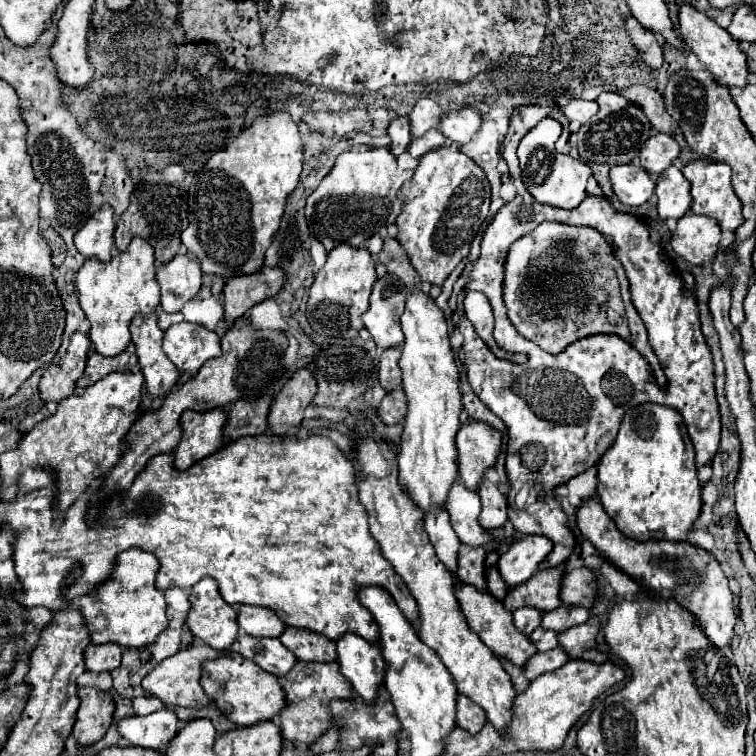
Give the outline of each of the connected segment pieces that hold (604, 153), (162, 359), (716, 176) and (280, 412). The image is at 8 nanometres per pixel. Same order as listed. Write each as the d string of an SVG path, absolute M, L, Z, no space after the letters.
M602 93L598 99L598 113L582 125L576 133L578 141L578 155L584 163L606 163L606 165L620 165L620 163L634 163L638 157L638 149L642 149L642 141L650 137L650 121L638 105L632 105L618 93Z
M150 313L150 317L134 317L130 325L132 343L136 347L138 365L146 379L148 393L152 397L166 397L172 387L180 379L180 371L162 351L162 331L158 327L158 315Z
M696 159L696 161L690 161L682 169L682 173L692 185L692 205L690 205L692 213L714 217L720 223L722 231L736 231L742 225L742 221L744 221L742 203L736 197L732 183L730 183L730 165L714 163L708 159Z
M308 369L296 371L270 407L268 429L274 435L284 437L286 431L300 427L304 419L304 409L312 403L314 395L316 395L314 375Z

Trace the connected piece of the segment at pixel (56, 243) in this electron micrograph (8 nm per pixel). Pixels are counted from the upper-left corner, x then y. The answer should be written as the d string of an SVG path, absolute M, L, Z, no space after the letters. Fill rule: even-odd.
M46 229L42 235L44 235L44 239L48 241L48 245L52 249L52 263L54 263L54 267L60 267L64 257L66 257L66 245L64 245L62 237L58 237L54 233L54 229Z

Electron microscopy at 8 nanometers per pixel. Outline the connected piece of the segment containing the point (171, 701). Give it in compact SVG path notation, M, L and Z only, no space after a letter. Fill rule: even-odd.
M190 645L190 647L184 647L180 649L176 655L168 657L166 661L162 661L156 669L152 669L144 679L142 679L142 687L158 697L162 703L166 705L172 705L172 707L194 707L194 709L202 709L202 707L208 707L212 701L210 697L204 693L202 685L200 685L200 677L202 677L202 663L206 659L216 659L220 655L228 655L232 653L230 651L214 651L212 647L208 645Z

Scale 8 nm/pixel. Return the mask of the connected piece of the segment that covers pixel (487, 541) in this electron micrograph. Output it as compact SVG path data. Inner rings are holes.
M456 481L450 489L448 513L450 513L450 523L462 543L470 547L490 547L492 551L500 549L498 539L490 531L482 529L482 525L478 523L480 515L478 493L464 487L462 481Z

